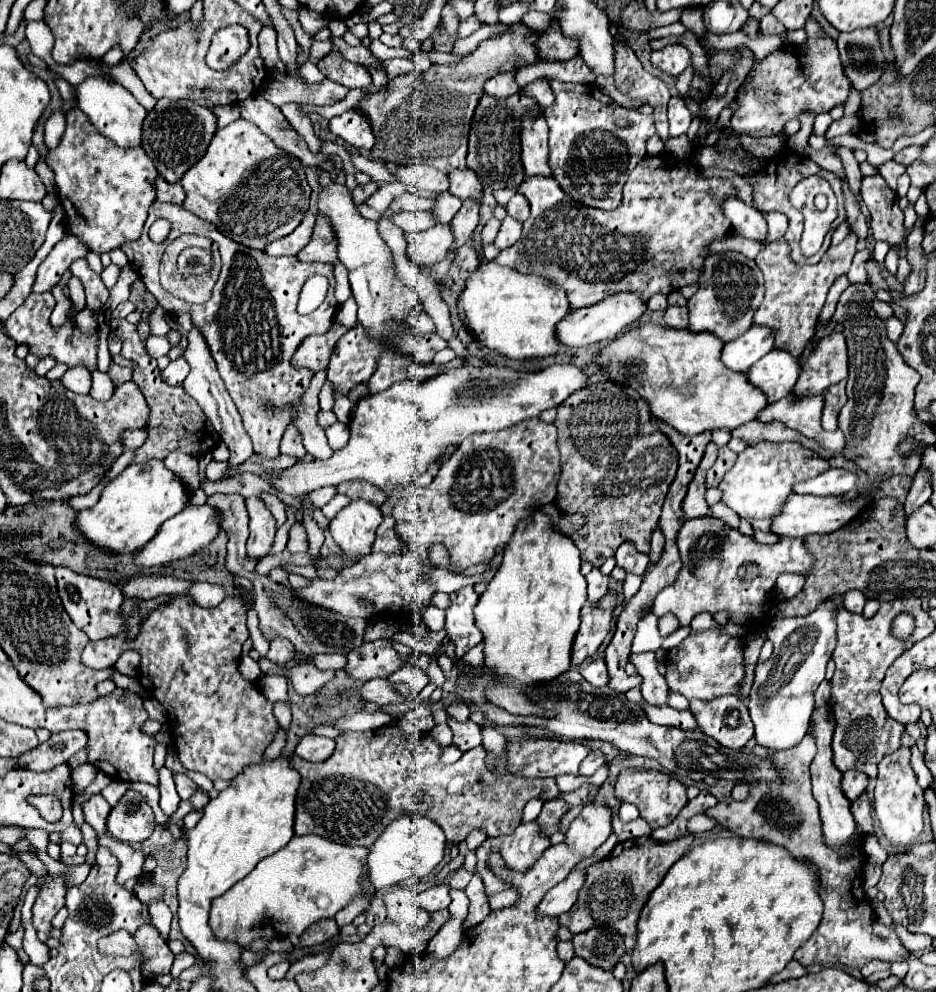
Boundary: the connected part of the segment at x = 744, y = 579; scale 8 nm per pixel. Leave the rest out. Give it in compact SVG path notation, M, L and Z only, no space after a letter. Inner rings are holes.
M714 517L686 521L678 533L678 549L682 569L676 581L658 593L652 613L656 617L674 613L680 625L688 625L702 611L732 611L732 621L742 621L746 625L752 621L752 627L762 627L770 619L776 577L780 573L806 575L814 563L810 551L798 537L780 537L776 545L760 545L752 537L746 537L736 529L728 529Z

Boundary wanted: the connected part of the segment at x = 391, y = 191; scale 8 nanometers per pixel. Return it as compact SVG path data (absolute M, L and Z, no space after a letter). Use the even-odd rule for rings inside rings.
M396 181L396 183L386 183L386 185L382 185L368 201L366 201L366 205L368 207L372 207L372 209L376 209L376 211L380 211L380 213L384 213L386 209L388 209L388 205L390 205L390 201L394 199L394 197L398 197L398 195L402 195L404 191L406 191L406 183L400 183L400 181Z

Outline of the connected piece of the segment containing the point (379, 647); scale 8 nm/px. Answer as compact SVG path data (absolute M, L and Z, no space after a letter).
M378 639L372 643L364 643L364 647L352 649L348 653L346 673L358 681L370 681L374 677L388 677L392 669L400 669L402 661L392 647L392 641Z

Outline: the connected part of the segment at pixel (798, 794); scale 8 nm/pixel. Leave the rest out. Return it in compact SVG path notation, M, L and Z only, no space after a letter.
M806 735L802 739L802 743L792 747L792 749L776 751L770 757L770 761L772 761L774 769L778 771L778 783L772 783L772 781L752 783L750 793L748 793L748 797L744 801L724 799L712 809L712 817L722 827L726 827L730 831L736 831L738 837L756 837L756 839L762 839L766 843L780 845L794 859L810 861L818 869L818 879L820 879L818 895L824 901L824 917L822 917L818 929L812 933L812 937L796 951L796 955L794 955L796 961L800 961L802 965L810 965L810 963L838 965L840 963L844 967L856 967L856 969L860 969L864 963L868 963L872 959L882 959L882 961L888 961L888 963L902 961L906 949L900 943L896 943L896 931L878 923L878 915L876 915L874 907L870 905L870 899L864 893L864 887L860 887L862 881L864 881L864 875L862 875L862 871L858 871L862 867L856 861L856 849L854 849L854 855L848 855L844 859L836 849L828 847L826 841L824 841L822 821L820 821L820 815L818 815L818 805L816 805L816 801L812 797L812 783L810 783L810 771L808 771L808 765L812 763L814 755L816 755L816 743L814 743L814 737L810 737L810 735Z

